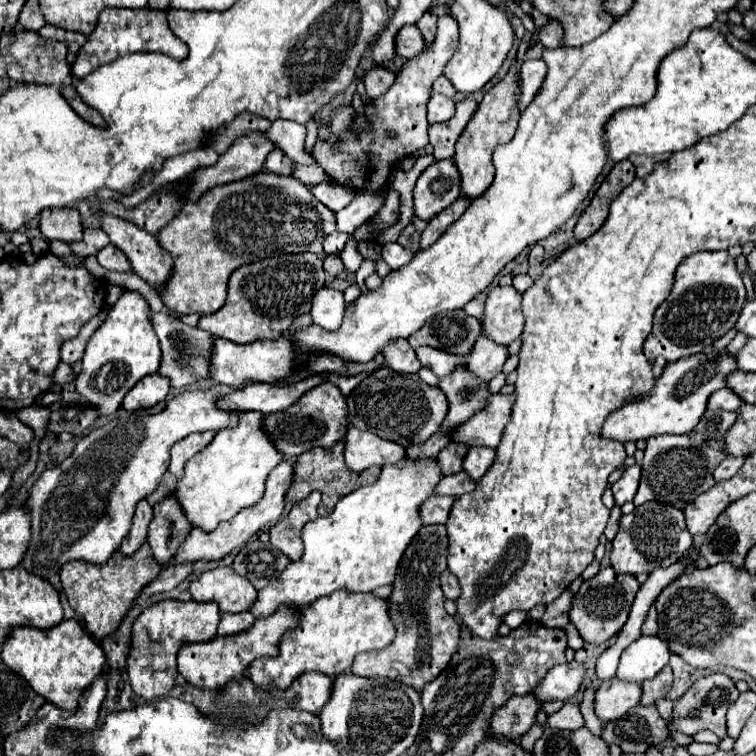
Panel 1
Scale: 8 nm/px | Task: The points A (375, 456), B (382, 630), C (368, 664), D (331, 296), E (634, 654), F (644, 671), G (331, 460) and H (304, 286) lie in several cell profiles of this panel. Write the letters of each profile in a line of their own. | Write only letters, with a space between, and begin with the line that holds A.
A
B
C
D
E F
G
H

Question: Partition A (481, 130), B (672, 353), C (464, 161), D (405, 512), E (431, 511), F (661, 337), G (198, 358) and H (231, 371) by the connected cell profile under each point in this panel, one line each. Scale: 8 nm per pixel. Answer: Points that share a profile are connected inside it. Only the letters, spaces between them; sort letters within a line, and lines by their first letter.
A C
B F
D
E
G
H

